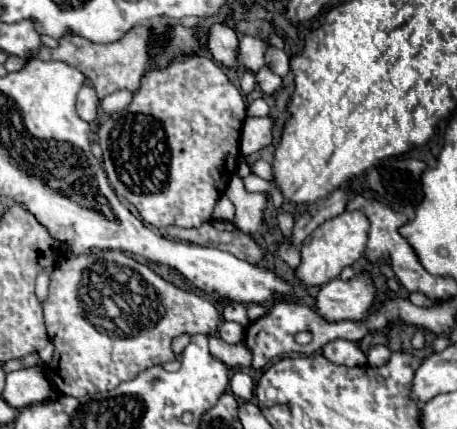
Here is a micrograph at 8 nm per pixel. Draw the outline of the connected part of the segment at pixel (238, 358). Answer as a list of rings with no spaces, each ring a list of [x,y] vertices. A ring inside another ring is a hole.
[[[210,336],[208,338],[208,348],[210,348],[210,354],[214,358],[218,358],[220,362],[224,362],[226,366],[250,368],[252,354],[248,352],[248,348],[244,348],[244,342],[240,342],[240,344],[226,344],[224,340],[220,340],[220,336]]]

